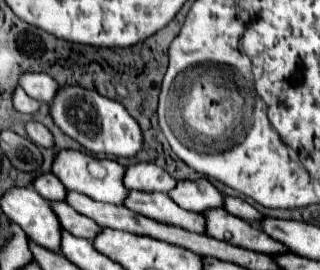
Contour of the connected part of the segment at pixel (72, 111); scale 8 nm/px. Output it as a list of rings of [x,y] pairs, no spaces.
[[[64,85],[58,89],[50,103],[50,115],[54,123],[72,139],[76,139],[86,151],[94,155],[134,157],[142,149],[142,133],[138,123],[130,117],[124,105],[78,85]]]

